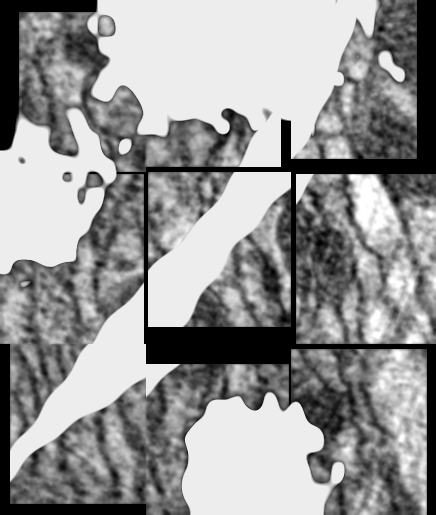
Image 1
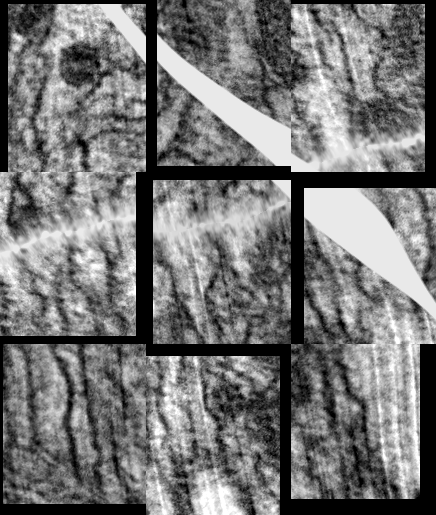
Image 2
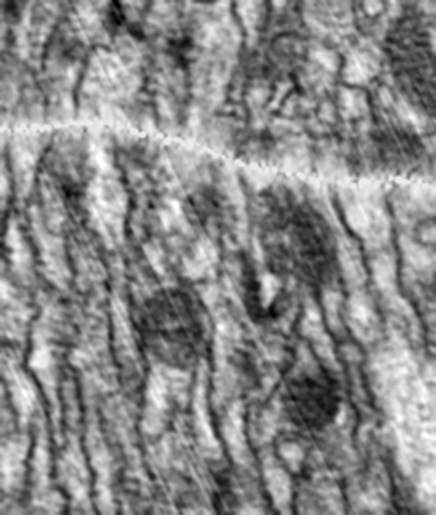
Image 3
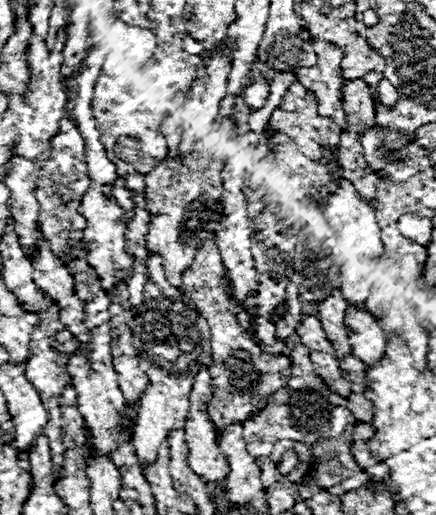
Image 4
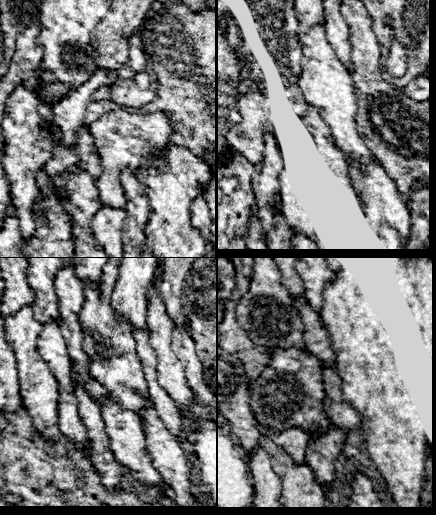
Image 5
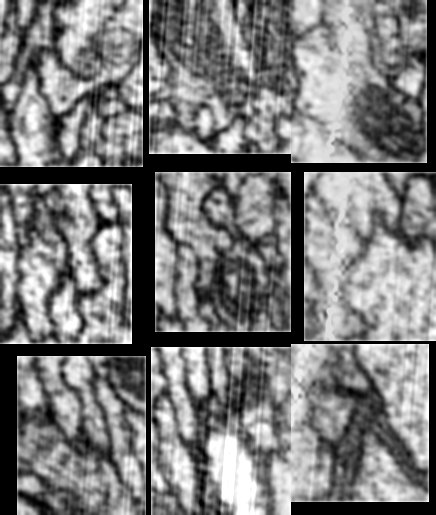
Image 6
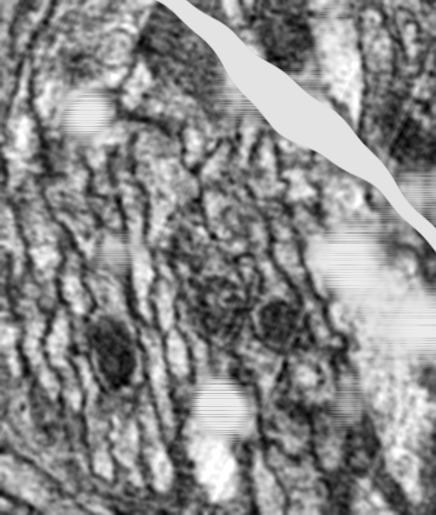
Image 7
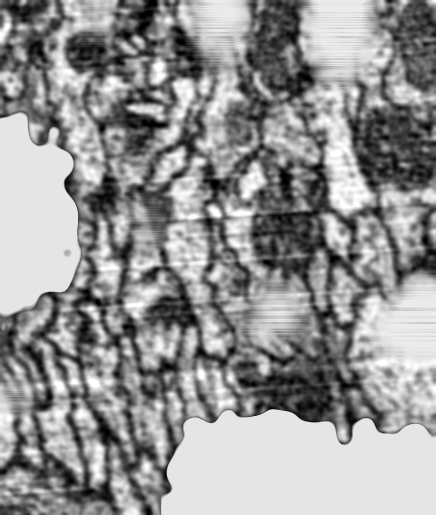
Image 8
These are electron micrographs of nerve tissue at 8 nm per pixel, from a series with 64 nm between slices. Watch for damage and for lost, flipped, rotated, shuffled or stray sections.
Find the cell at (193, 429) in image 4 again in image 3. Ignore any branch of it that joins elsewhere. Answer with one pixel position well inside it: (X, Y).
(208, 446)

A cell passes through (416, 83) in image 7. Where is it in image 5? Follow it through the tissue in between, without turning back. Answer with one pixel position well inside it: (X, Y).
(420, 90)

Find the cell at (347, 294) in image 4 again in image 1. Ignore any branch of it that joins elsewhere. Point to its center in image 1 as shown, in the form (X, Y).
(367, 266)

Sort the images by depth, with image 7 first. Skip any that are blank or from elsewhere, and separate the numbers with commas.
7, 6, 5, 2, 8, 1, 3, 4

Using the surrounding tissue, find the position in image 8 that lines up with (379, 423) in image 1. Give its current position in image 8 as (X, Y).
(368, 403)

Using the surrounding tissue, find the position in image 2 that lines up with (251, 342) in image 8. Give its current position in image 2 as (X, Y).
(233, 366)

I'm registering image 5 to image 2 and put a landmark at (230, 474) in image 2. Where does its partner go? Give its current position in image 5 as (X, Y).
(234, 447)

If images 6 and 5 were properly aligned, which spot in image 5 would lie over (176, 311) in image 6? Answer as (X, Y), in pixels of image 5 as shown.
(144, 315)

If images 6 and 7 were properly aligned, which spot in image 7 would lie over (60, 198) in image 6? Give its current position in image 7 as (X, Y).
(60, 195)

